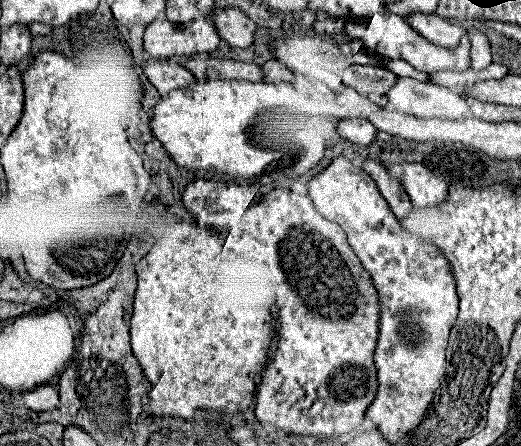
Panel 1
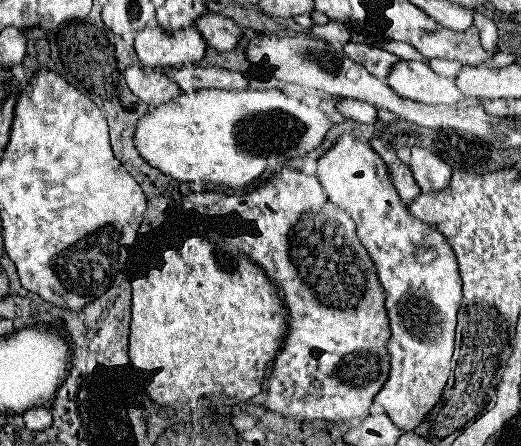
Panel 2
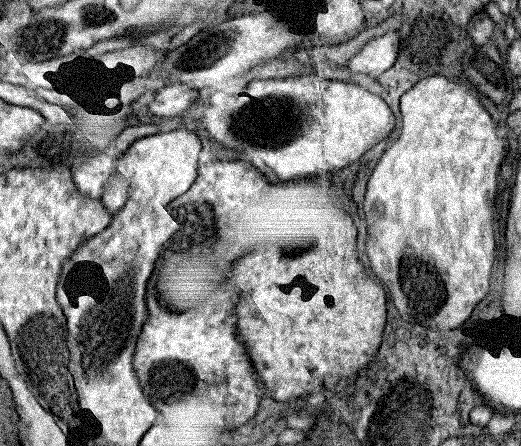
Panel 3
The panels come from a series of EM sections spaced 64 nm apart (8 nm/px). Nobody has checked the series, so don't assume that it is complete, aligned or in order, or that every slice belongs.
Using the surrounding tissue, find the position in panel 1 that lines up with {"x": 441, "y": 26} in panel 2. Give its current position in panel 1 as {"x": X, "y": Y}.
{"x": 434, "y": 38}

